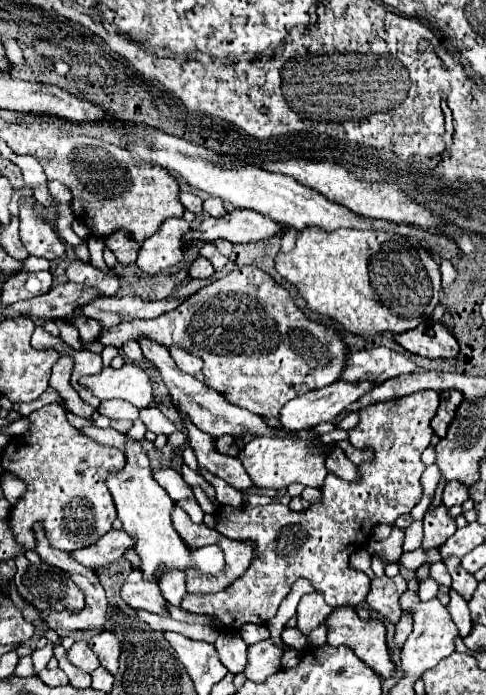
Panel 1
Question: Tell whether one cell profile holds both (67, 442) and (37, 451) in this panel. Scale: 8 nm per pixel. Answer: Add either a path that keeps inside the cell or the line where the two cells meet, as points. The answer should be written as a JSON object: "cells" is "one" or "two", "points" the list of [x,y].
{"cells":"one","points":[[54,440],[48,447]]}

